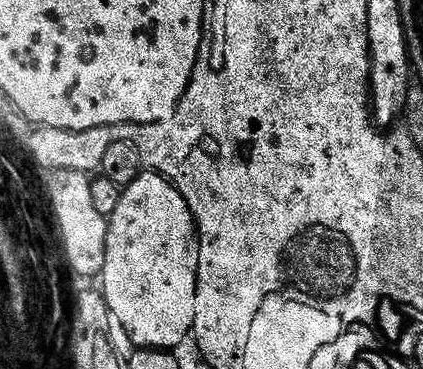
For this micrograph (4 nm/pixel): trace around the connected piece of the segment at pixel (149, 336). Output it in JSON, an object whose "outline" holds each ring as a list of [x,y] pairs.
{"outline":[[[144,172],[133,184],[122,190],[120,204],[116,204],[116,212],[109,215],[108,218],[106,255],[104,256],[104,268],[100,275],[100,289],[110,306],[110,313],[116,319],[117,325],[119,322],[126,329],[126,334],[135,342],[133,344],[135,347],[170,352],[175,349],[173,346],[178,346],[185,338],[191,337],[196,316],[196,284],[198,283],[198,261],[200,260],[198,248],[198,224],[194,221],[194,214],[190,211],[190,206],[173,182],[168,181],[157,172]]]}

